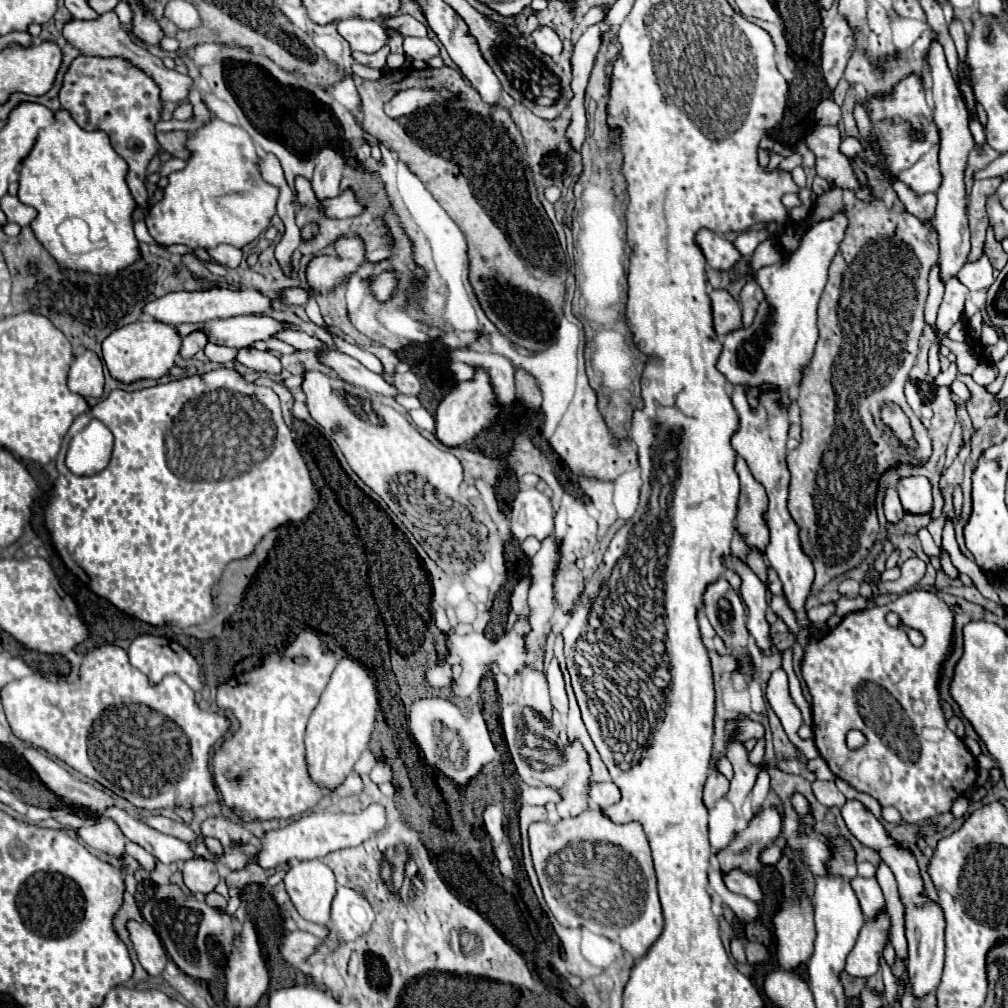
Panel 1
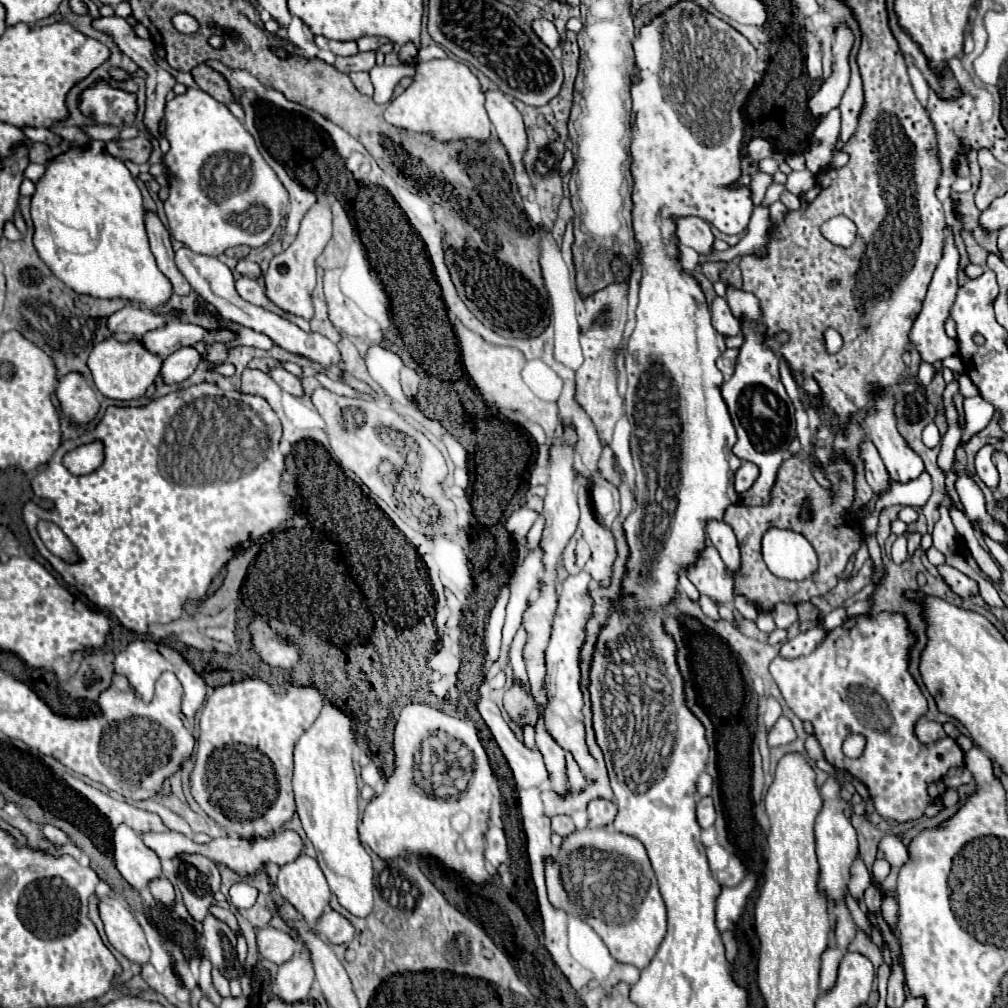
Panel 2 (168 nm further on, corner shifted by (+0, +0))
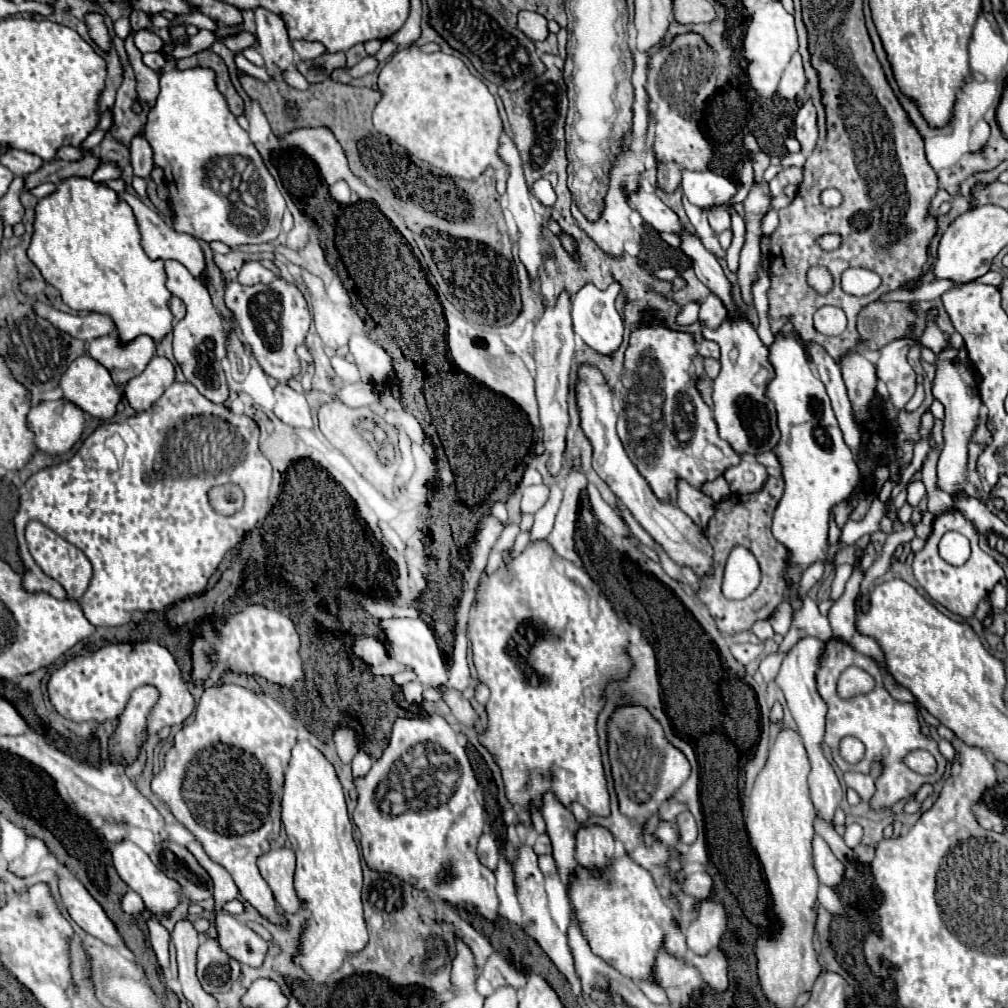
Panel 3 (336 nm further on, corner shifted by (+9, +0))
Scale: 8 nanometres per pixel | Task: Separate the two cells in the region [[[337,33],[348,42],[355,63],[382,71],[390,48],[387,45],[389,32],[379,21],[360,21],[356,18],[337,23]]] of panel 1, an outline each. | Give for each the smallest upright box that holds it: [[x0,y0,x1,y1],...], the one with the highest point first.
[[337,18,389,54],[351,45,390,71]]

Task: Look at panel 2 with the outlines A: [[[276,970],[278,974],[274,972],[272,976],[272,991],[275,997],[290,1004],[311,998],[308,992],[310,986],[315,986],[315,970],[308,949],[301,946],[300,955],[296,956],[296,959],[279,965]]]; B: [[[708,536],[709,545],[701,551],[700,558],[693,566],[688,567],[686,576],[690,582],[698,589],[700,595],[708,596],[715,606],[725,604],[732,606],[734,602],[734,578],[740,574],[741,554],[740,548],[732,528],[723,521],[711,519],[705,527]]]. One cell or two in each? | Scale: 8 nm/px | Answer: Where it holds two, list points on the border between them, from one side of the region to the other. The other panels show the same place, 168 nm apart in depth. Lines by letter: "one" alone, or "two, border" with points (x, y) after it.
A: one
B: two, border (709, 545), (711, 544), (715, 548), (723, 564), (734, 577)

